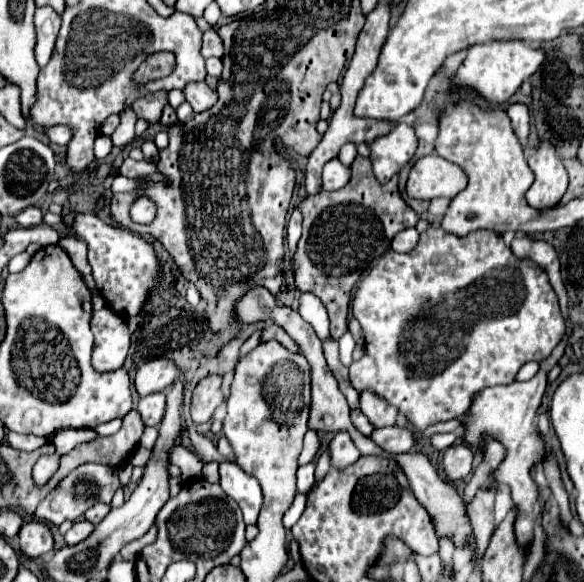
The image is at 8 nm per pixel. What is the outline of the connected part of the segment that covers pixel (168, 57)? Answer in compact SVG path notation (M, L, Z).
M155 53L155 55L148 56L147 61L135 73L135 77L139 81L151 81L151 79L165 77L169 75L169 71L173 71L175 63L175 56L171 53Z

